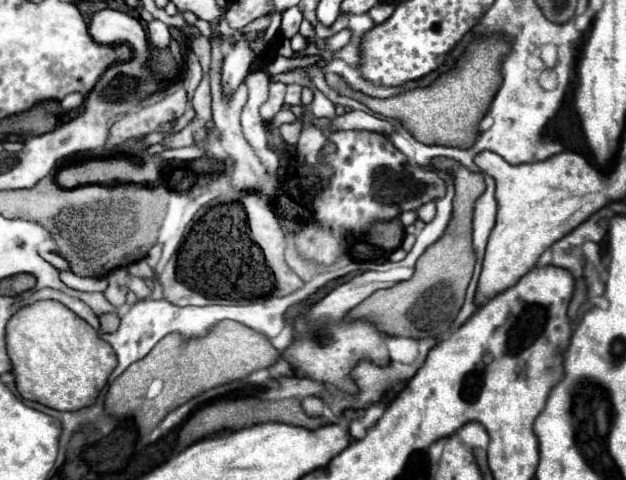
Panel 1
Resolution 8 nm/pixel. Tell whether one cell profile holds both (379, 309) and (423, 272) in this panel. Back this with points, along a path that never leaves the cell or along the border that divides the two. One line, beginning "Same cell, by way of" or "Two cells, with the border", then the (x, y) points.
Same cell, by way of (402, 291)

